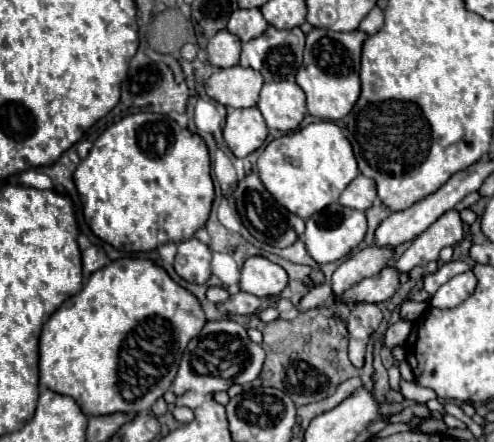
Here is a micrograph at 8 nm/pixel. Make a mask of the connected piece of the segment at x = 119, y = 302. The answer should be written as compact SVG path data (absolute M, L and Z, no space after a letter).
M141 257L117 259L95 271L85 287L69 297L43 325L39 339L39 385L73 397L87 417L147 413L171 389L185 347L201 331L205 321L197 297L177 285L165 269Z

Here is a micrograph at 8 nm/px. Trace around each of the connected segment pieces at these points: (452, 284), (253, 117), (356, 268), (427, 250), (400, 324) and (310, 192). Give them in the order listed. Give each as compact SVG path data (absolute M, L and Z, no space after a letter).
M465 271L461 275L455 275L445 285L437 289L437 293L431 297L431 307L435 309L451 309L461 305L477 287L477 279L473 271Z
M257 107L227 109L223 139L235 157L247 157L265 143L267 125Z
M367 247L367 249L353 253L333 273L333 279L331 279L333 299L339 303L347 289L355 287L359 281L371 275L377 275L385 265L389 265L391 253L393 253L391 249L379 249L379 247Z
M457 209L443 213L427 231L423 231L411 247L399 257L395 267L405 273L411 271L415 265L427 265L439 257L439 251L447 245L455 245L463 239L463 221Z
M399 319L397 323L393 323L387 331L385 331L385 347L395 347L395 345L403 345L407 341L407 335L411 333L413 323Z
M317 121L273 139L257 159L257 169L259 179L275 201L301 219L309 219L313 213L335 203L343 189L359 175L351 143L331 121Z

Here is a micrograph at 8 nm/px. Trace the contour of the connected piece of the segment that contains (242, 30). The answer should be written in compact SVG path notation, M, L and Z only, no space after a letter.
M237 9L229 17L227 31L237 35L245 43L245 41L259 37L267 27L269 27L269 23L265 21L265 17L261 15L259 9Z

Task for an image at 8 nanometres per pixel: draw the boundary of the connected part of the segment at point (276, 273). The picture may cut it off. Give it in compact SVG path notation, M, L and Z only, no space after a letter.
M249 257L241 267L239 287L257 297L277 297L287 285L287 273L265 257Z

